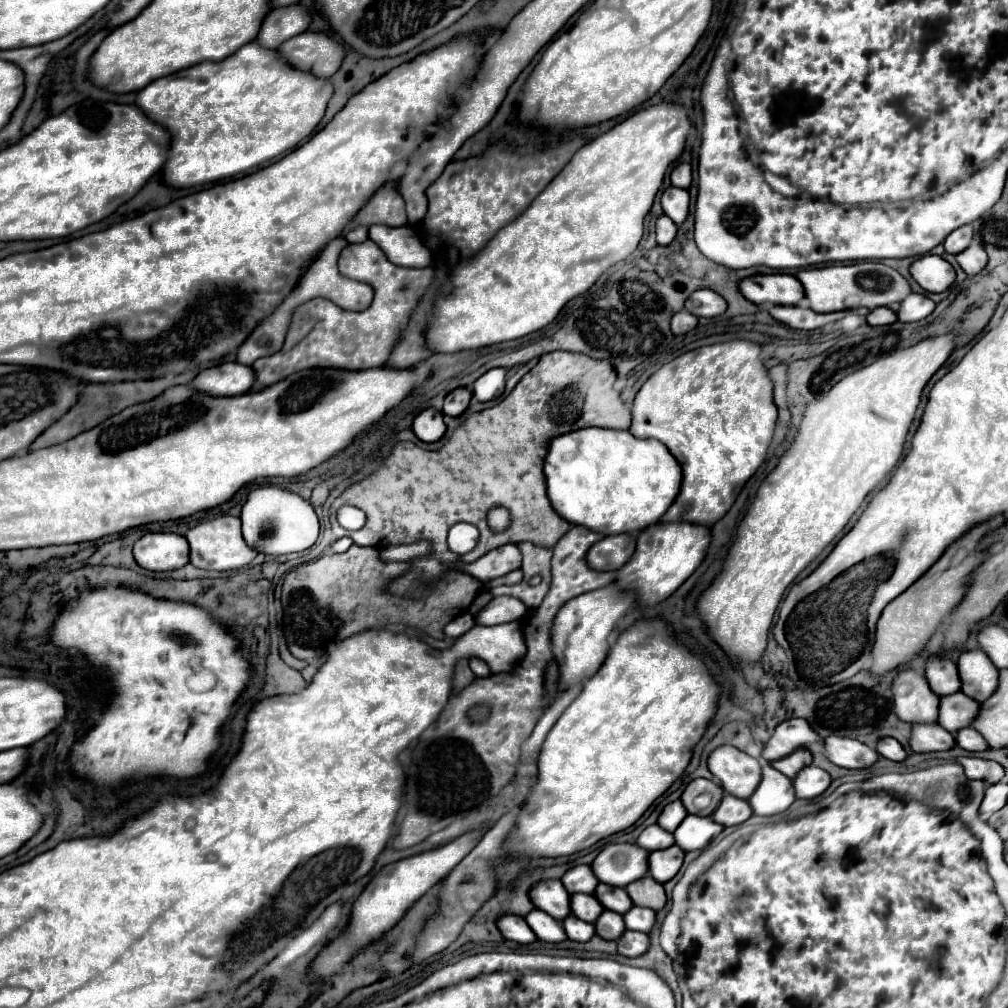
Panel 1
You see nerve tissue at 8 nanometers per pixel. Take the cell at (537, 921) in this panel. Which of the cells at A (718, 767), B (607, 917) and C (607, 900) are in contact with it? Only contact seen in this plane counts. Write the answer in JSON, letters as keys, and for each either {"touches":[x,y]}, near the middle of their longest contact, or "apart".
{"A":"apart","B":"apart","C":"apart"}

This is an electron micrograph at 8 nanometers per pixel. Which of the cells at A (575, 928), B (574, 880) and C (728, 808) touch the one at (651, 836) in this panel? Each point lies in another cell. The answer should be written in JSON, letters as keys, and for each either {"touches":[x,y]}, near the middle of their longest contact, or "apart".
{"A":"apart","B":"apart","C":"apart"}

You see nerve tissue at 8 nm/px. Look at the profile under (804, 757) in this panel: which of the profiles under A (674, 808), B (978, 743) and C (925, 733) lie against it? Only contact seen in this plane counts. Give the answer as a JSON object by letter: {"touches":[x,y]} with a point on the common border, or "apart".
{"A":"apart","B":"apart","C":"apart"}

